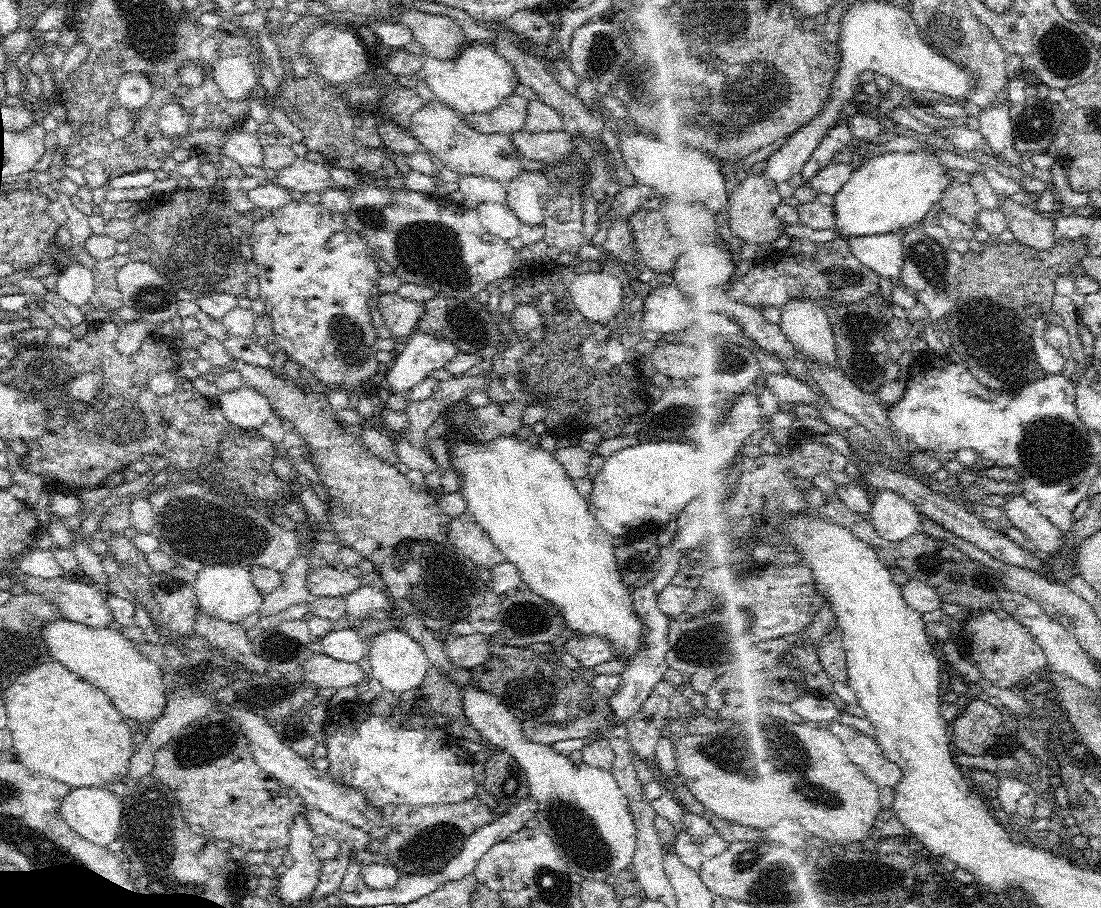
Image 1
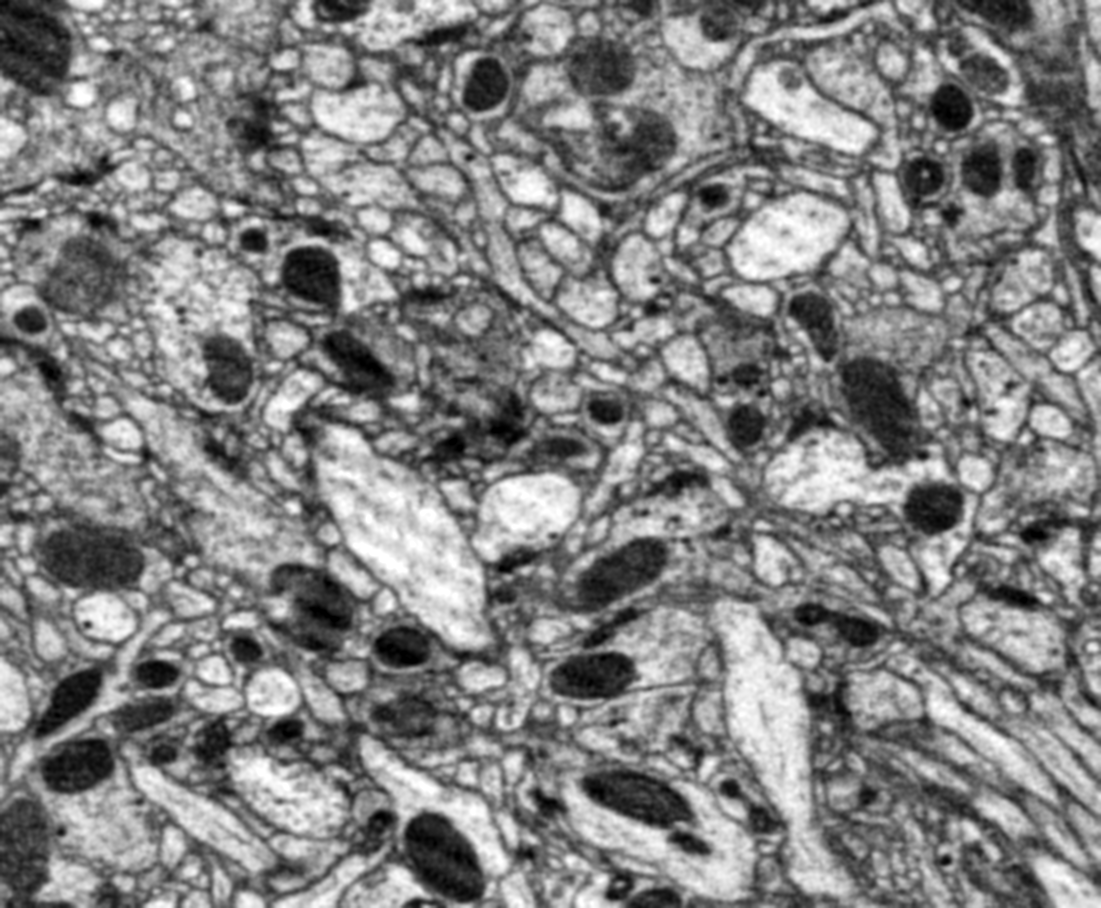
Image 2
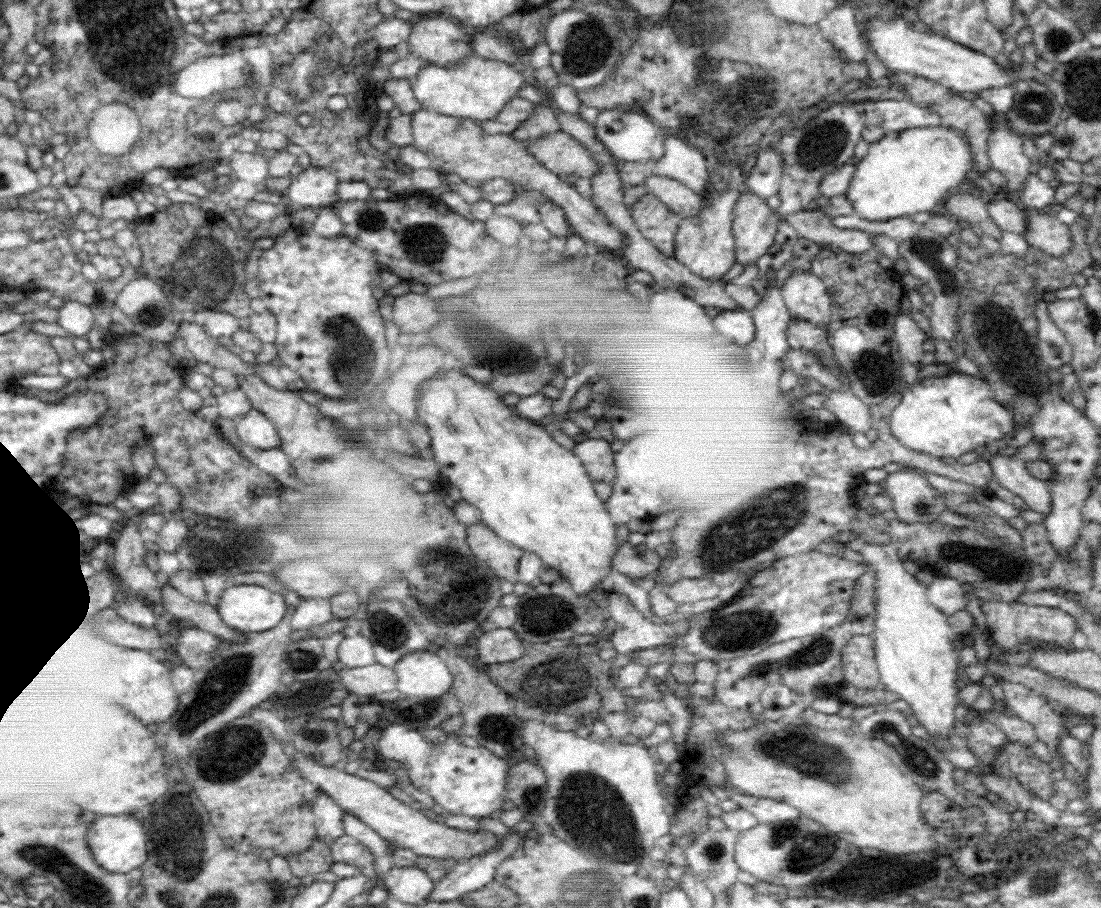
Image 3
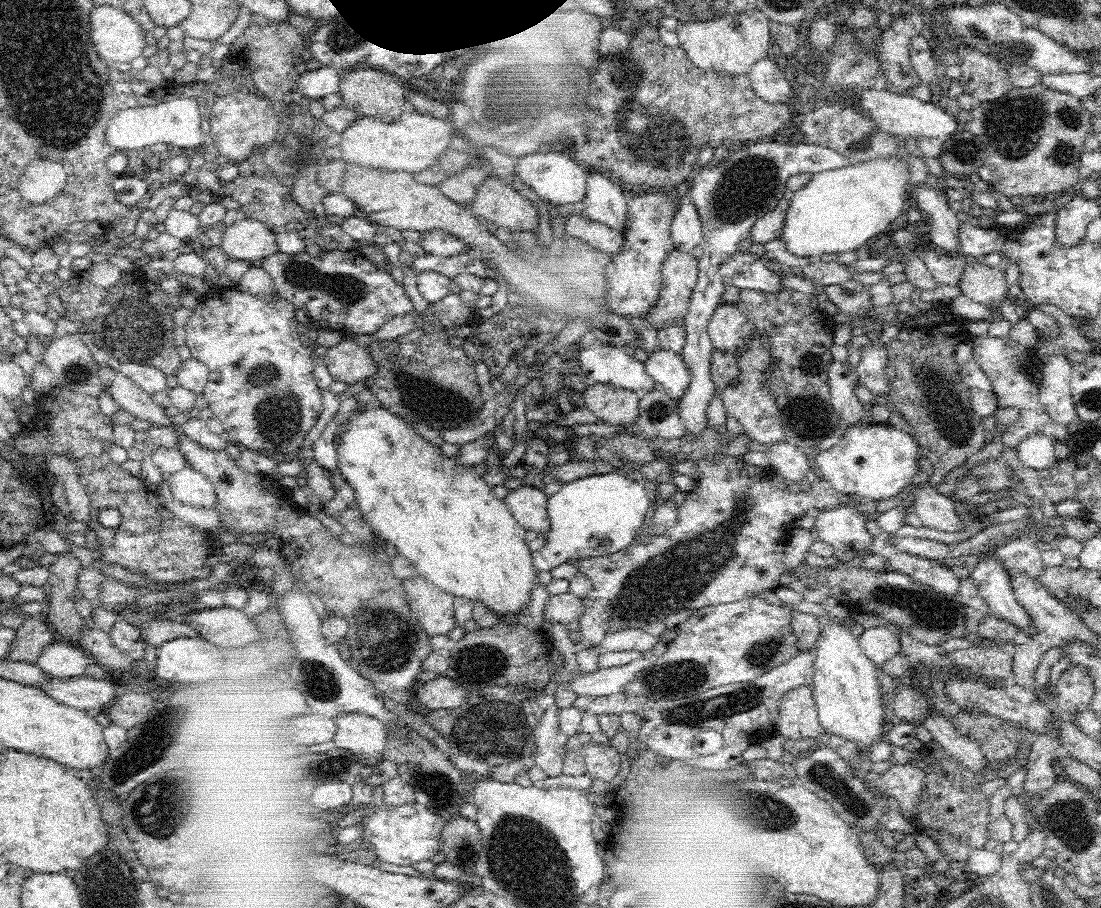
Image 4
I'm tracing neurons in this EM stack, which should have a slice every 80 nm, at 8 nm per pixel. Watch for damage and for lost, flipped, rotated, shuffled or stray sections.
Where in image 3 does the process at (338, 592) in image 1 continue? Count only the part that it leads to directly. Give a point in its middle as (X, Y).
(309, 577)

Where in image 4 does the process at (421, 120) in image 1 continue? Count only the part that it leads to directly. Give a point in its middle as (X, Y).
(389, 199)

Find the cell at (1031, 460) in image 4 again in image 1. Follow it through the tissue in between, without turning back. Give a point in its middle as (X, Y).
(1095, 410)

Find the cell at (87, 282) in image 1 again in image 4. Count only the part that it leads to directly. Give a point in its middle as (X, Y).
(8, 379)

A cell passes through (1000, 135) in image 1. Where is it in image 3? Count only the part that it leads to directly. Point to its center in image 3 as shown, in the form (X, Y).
(1005, 153)

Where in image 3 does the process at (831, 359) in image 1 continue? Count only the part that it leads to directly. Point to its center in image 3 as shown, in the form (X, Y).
(806, 296)

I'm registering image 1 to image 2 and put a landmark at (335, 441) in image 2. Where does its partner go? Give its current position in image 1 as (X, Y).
(457, 413)

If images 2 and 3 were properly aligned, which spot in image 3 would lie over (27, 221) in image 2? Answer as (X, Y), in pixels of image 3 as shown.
(140, 217)

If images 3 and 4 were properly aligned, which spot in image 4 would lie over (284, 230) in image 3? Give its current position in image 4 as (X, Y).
(211, 283)

